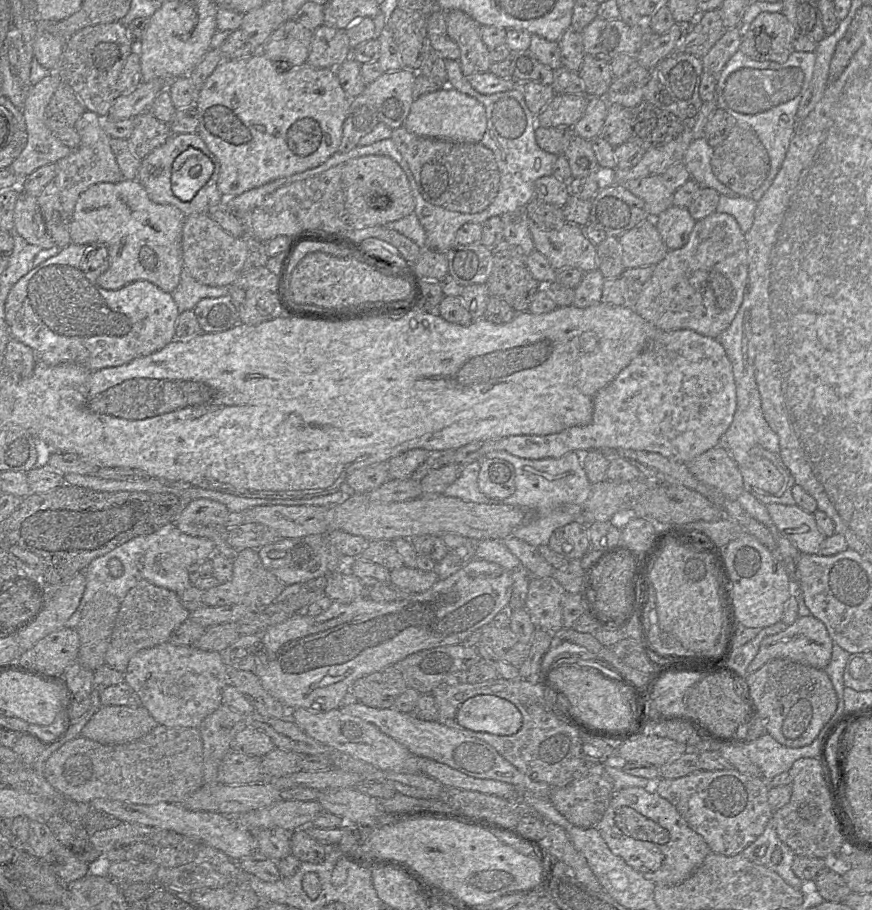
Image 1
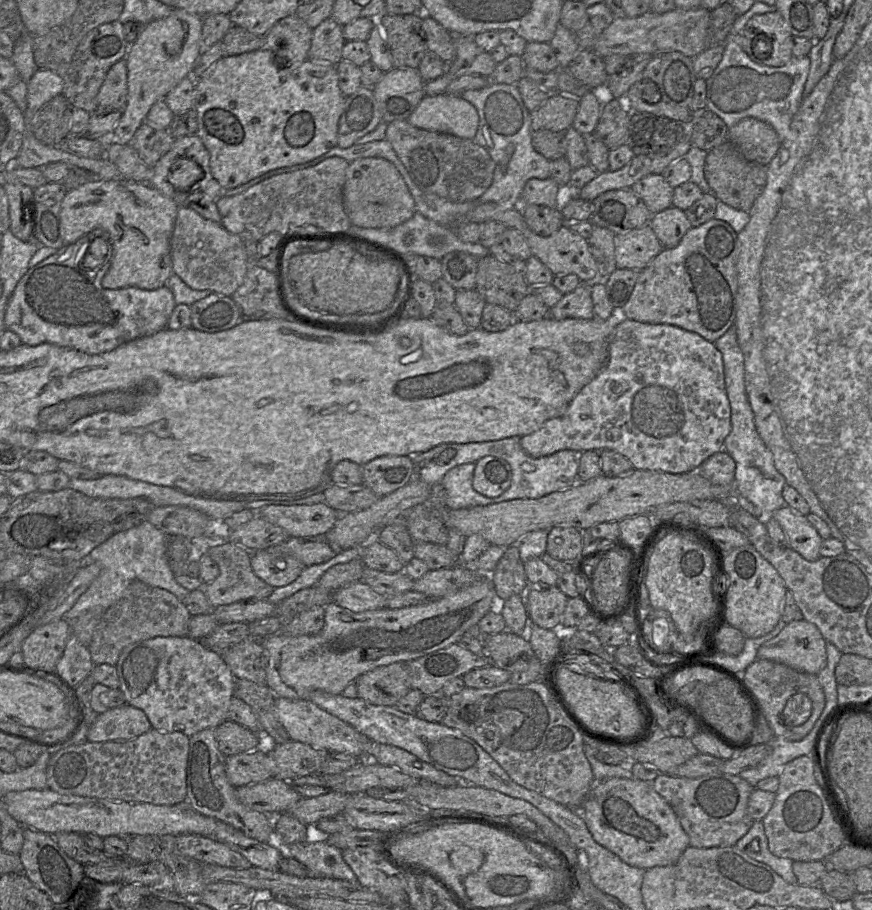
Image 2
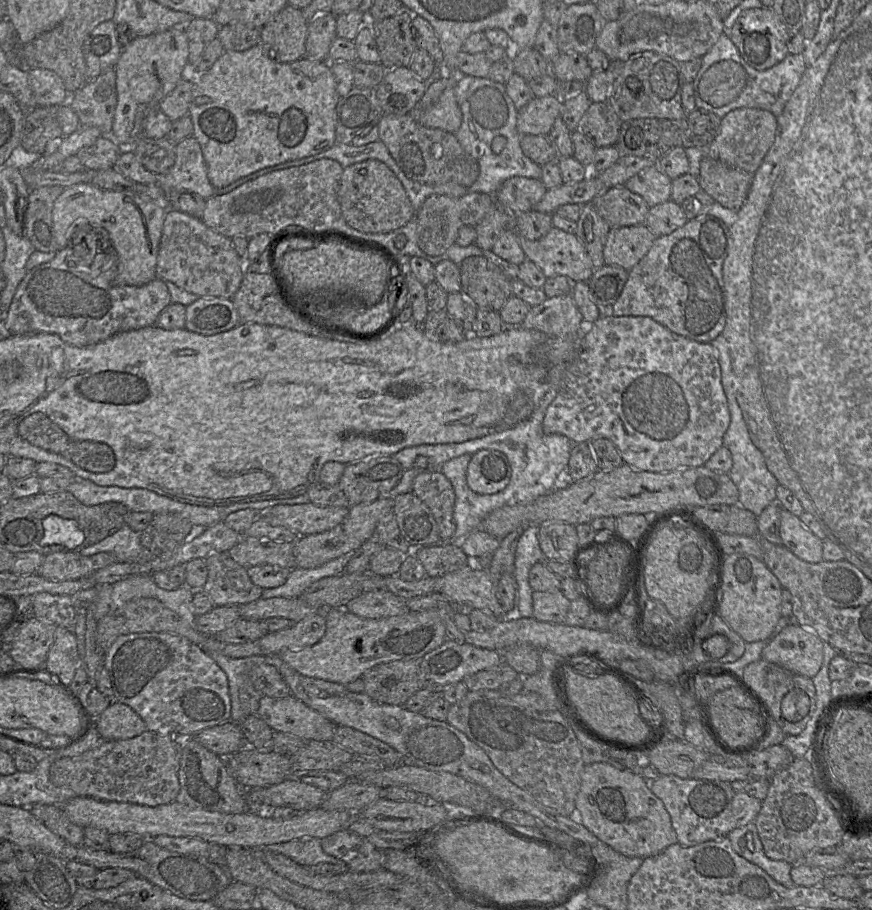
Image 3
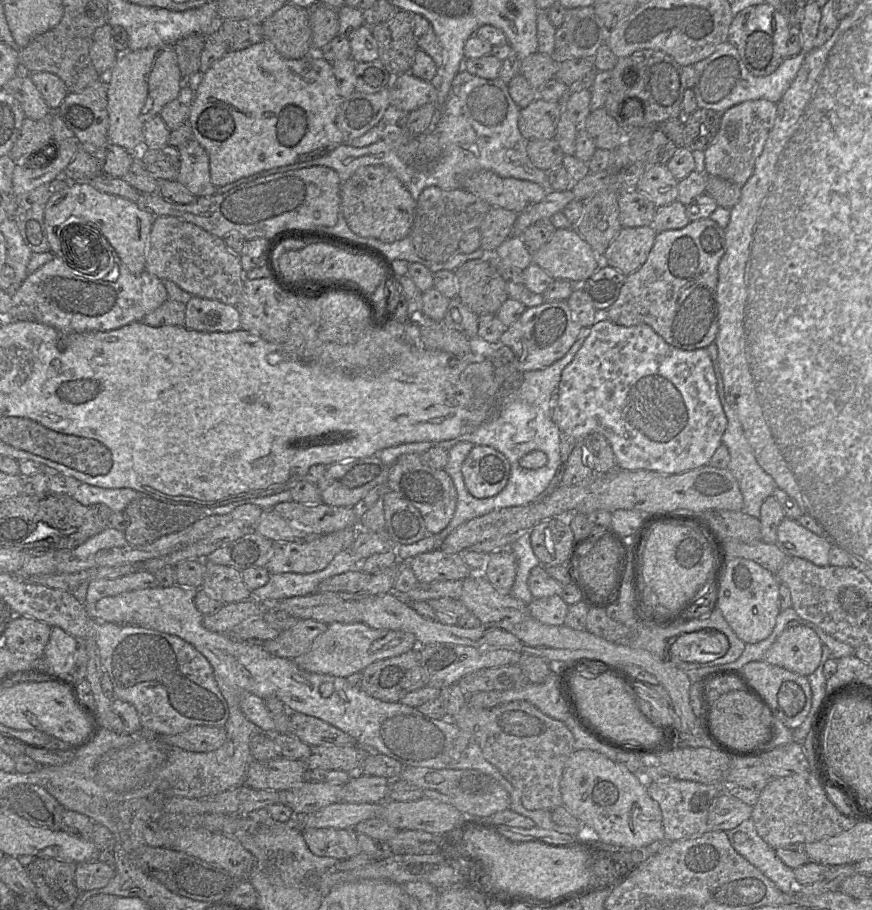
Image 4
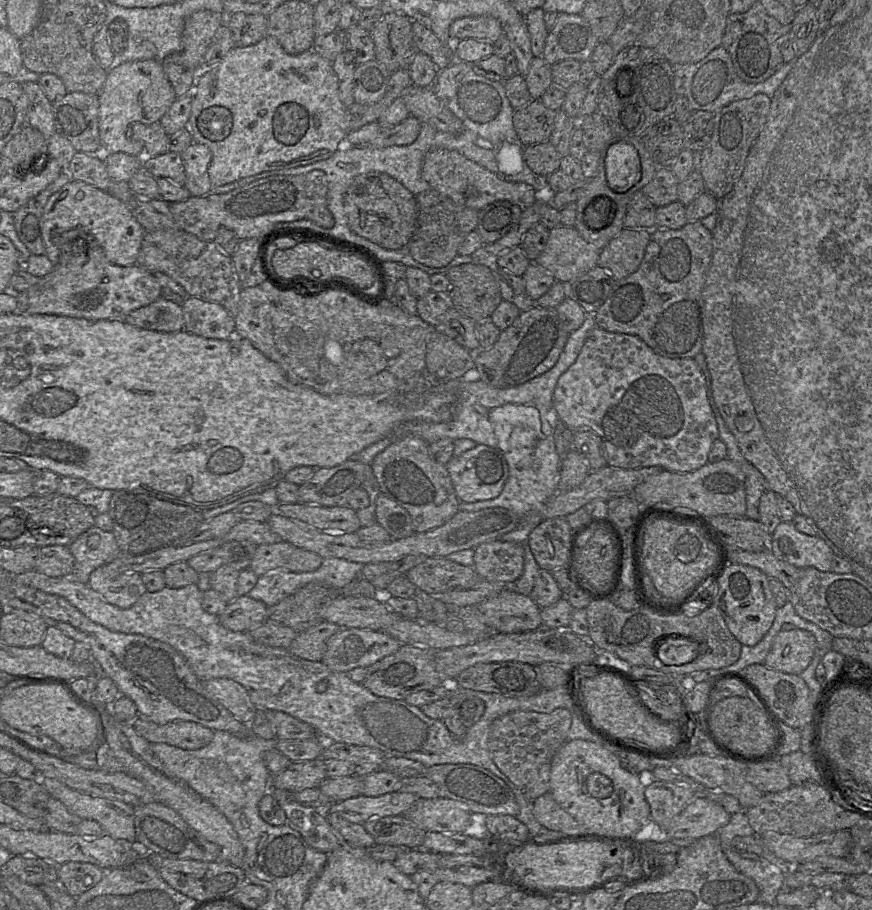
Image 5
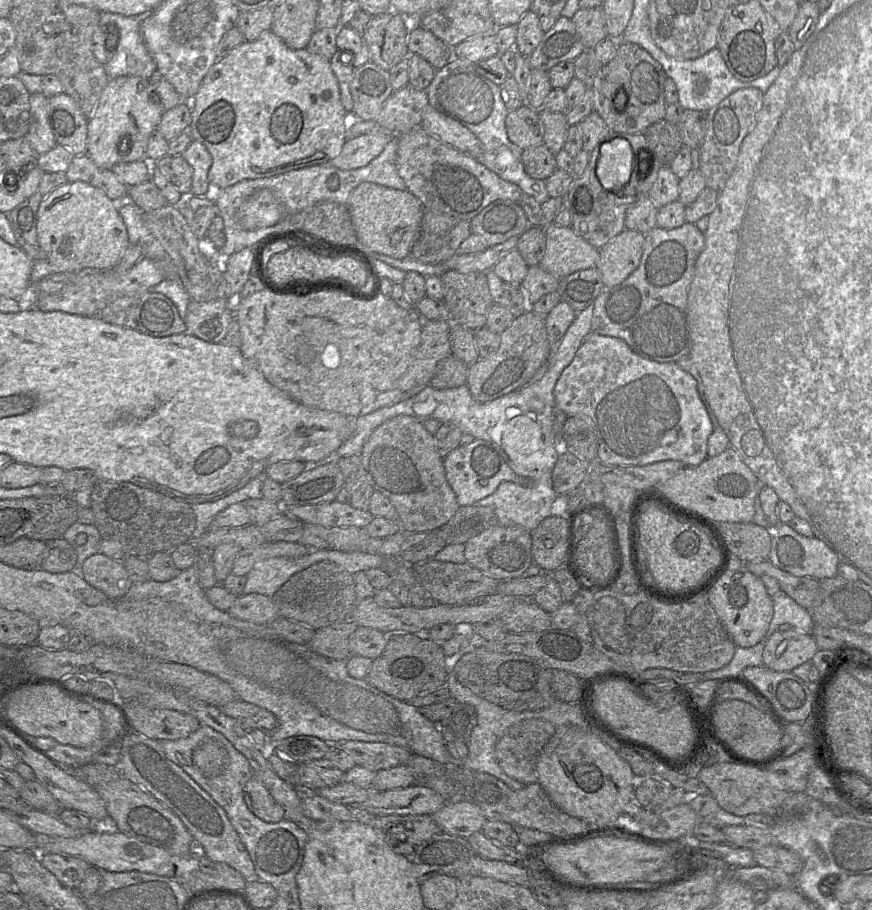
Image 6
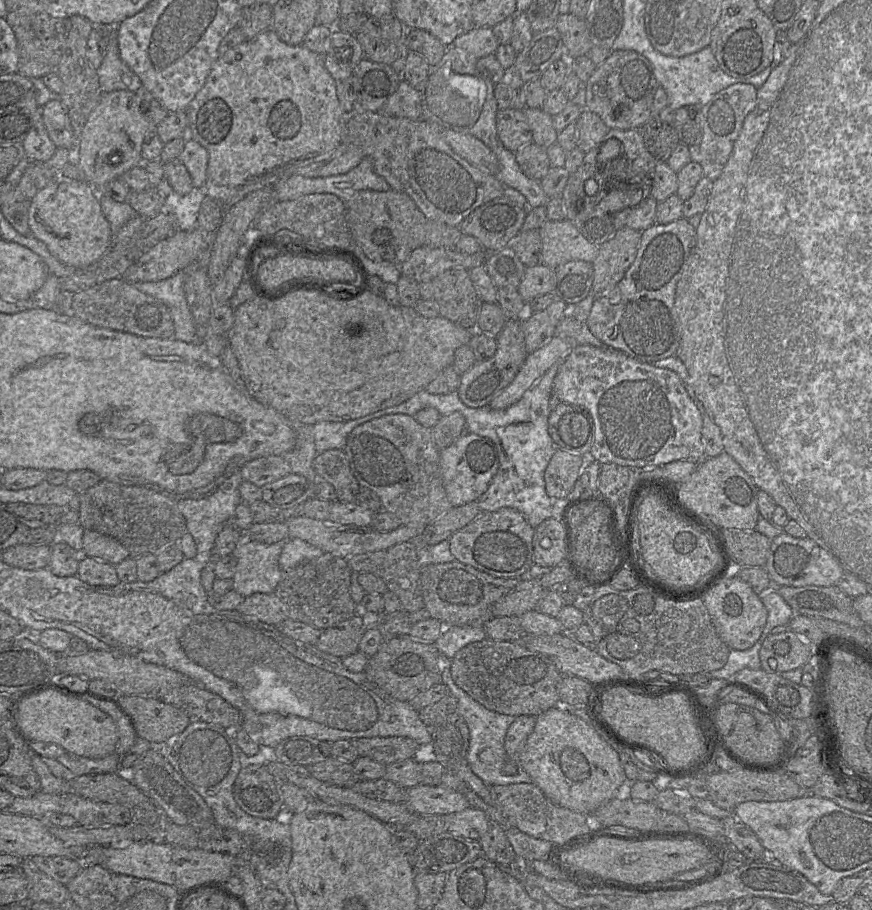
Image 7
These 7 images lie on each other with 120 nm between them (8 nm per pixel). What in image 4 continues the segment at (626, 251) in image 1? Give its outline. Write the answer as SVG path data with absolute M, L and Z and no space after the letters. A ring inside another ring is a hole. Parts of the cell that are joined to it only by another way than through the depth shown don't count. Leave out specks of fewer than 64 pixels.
M650 225L622 227L607 247L602 262L627 276L645 263L656 235Z

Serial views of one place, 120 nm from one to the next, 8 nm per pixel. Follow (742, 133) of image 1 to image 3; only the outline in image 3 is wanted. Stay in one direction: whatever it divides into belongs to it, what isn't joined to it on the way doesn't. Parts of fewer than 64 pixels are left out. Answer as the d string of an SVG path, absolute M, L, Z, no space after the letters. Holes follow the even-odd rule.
M706 155L700 164L698 180L701 189L714 201L725 208L738 211L747 199L753 174Z

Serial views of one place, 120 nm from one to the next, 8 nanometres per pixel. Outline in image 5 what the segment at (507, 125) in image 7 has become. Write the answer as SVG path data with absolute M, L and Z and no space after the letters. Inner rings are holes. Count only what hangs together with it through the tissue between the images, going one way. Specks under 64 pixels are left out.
M532 100L515 109L513 127L524 146L549 142L555 116L555 110L547 108L540 100Z

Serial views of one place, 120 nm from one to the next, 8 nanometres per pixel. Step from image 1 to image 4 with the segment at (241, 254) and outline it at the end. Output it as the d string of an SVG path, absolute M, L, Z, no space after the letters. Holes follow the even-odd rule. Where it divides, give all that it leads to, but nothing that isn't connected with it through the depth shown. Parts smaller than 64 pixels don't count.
M172 216L154 218L149 238L145 271L160 280L174 282L192 296L214 299L229 305L236 305L239 302L245 280L240 256L232 252L223 239L213 236L192 223Z

